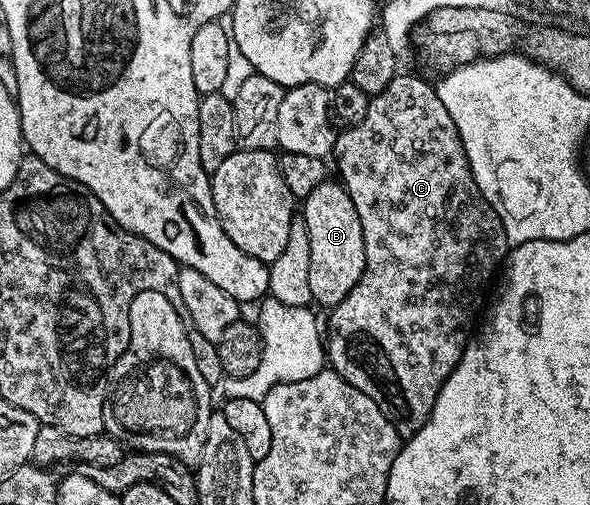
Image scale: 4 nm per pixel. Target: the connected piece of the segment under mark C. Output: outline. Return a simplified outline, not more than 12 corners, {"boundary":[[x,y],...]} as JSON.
{"boundary":[[397,73],[333,159],[365,269],[325,359],[414,437],[509,254]]}

